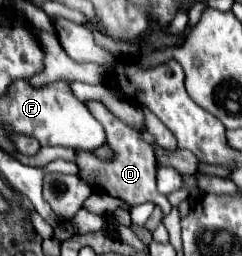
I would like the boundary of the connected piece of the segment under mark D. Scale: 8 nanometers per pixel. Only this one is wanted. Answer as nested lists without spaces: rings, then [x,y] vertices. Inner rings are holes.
[[[89,100],[87,102],[91,114],[95,114],[95,118],[99,118],[99,122],[103,122],[103,128],[107,130],[107,144],[113,148],[115,158],[111,162],[103,162],[99,158],[95,158],[91,152],[85,150],[77,150],[77,166],[81,168],[81,178],[85,182],[91,184],[91,174],[99,174],[99,178],[103,178],[103,182],[99,182],[99,186],[109,192],[109,196],[121,198],[123,202],[135,206],[135,204],[143,204],[143,202],[153,202],[161,209],[163,216],[172,209],[167,196],[157,192],[155,186],[155,170],[157,170],[157,162],[153,156],[153,148],[151,144],[143,142],[139,132],[135,132],[133,128],[129,128],[125,122],[121,122],[117,116],[113,116],[101,102],[97,100]]]

